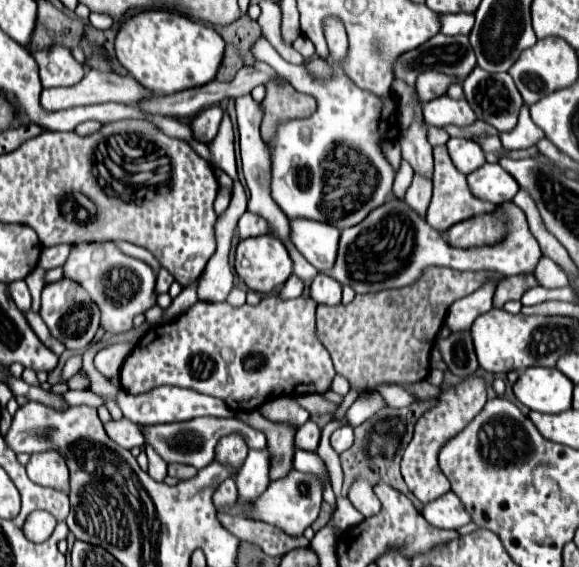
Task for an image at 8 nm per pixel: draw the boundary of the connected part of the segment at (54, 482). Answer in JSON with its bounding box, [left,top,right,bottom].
[26,449,68,491]

